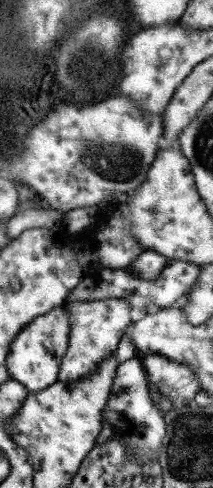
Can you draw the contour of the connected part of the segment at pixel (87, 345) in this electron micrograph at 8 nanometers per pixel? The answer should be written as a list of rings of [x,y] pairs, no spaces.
[[[104,299],[102,301],[87,301],[82,303],[66,302],[70,314],[70,337],[66,355],[62,358],[59,381],[78,381],[88,377],[94,369],[100,367],[104,357],[114,355],[126,327],[130,325],[130,303],[126,299]]]

